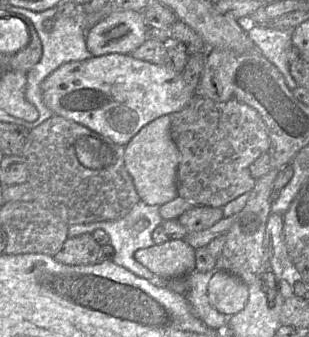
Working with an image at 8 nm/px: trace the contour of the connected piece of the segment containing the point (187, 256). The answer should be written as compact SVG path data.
M167 240L139 249L135 259L151 271L156 280L187 276L196 270L195 249L185 240Z

